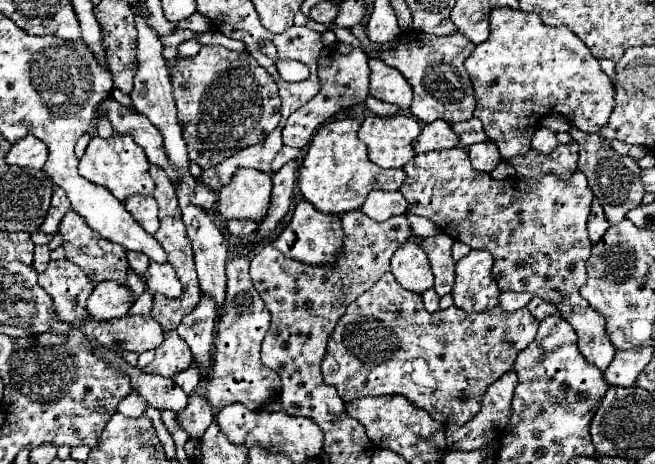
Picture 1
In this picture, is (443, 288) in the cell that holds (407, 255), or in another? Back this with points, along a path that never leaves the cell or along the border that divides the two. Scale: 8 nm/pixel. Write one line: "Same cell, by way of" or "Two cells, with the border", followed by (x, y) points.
Two cells, with the border (420, 240), (419, 244), (427, 252), (427, 257), (434, 275), (433, 288)

